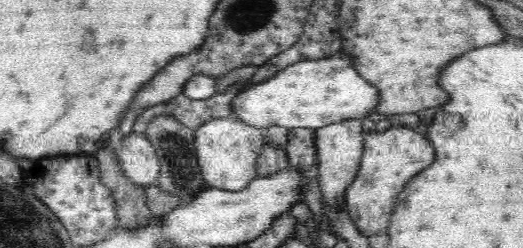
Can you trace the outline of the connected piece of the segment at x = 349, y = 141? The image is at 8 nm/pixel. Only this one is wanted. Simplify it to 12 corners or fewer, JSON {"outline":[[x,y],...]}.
{"outline":[[363,119],[314,129],[322,200],[343,210],[363,154]]}

